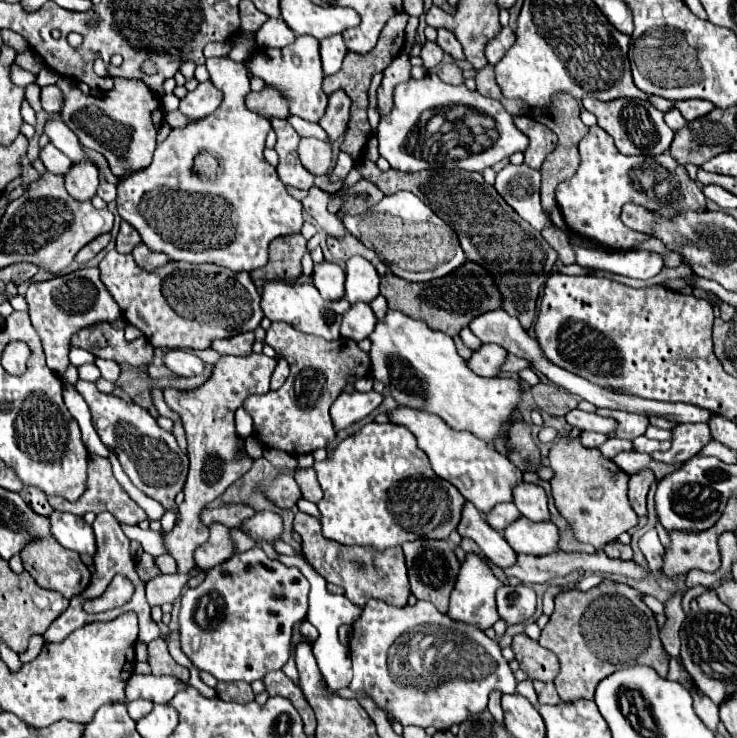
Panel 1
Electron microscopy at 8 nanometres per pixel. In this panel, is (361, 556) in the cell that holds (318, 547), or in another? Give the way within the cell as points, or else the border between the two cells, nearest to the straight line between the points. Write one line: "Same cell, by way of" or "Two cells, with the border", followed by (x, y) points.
Same cell, by way of (346, 554)

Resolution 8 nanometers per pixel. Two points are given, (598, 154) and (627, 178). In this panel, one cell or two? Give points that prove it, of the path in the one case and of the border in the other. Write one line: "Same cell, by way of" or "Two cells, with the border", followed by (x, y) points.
Same cell, by way of (614, 173), (621, 182)

